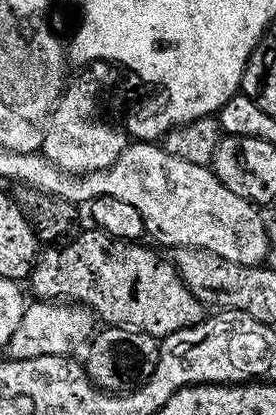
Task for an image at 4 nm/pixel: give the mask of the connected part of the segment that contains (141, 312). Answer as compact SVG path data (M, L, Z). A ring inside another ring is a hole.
M89 230L61 245L47 246L39 254L28 276L28 284L39 300L77 303L89 307L103 324L132 327L155 337L176 333L176 329L191 327L204 318L204 305L186 288L169 258L158 259L153 246L141 247L143 244L138 241L111 239L104 231Z

